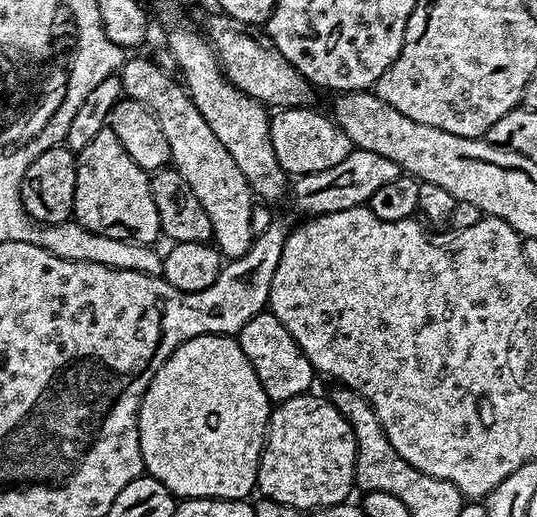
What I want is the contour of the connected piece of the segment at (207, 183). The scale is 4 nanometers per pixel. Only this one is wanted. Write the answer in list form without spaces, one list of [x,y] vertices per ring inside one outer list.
[[[127,59],[120,69],[121,91],[142,103],[159,120],[171,147],[173,167],[178,169],[184,182],[192,186],[192,194],[196,194],[200,206],[204,206],[211,222],[212,240],[218,251],[227,261],[232,261],[245,254],[254,242],[252,210],[256,196],[250,191],[246,175],[240,166],[236,166],[232,154],[224,150],[224,142],[212,134],[212,126],[208,126],[208,122],[204,122],[204,114],[196,110],[190,93],[175,77],[174,80],[160,65],[150,60]]]

